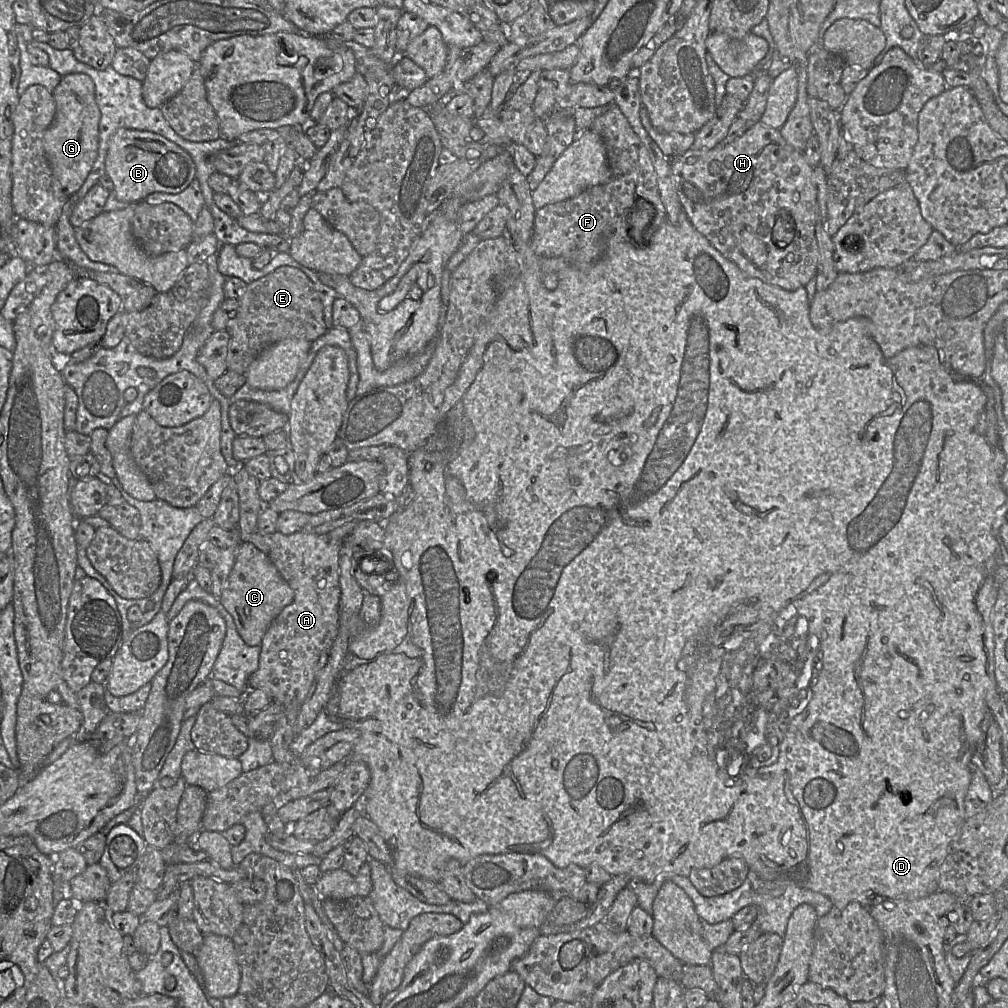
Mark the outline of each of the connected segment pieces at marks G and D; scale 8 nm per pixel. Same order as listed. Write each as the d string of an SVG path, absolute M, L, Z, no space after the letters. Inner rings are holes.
M70 73L62 77L52 92L56 103L55 118L43 137L44 150L64 193L70 197L83 185L98 156L100 110L95 100L95 85L85 73Z
M686 217L686 220L684 220L684 221L681 221L681 222L679 222L679 223L678 223L678 224L671 224L671 223L670 223L670 222L669 222L669 221L668 221L668 220L666 220L666 221L665 221L665 222L664 222L664 223L663 223L663 224L662 224L662 225L661 225L661 226L660 226L660 227L659 227L659 228L658 228L658 230L657 230L657 231L656 231L656 232L655 232L655 233L654 233L654 234L653 234L653 235L652 235L652 237L651 237L651 238L650 238L650 239L649 239L649 241L648 241L648 242L647 242L647 243L646 243L646 244L645 244L645 245L643 245L643 246L639 246L639 245L634 245L634 244L632 244L632 243L631 243L631 242L630 242L630 240L629 240L629 238L628 238L628 236L627 236L627 233L626 233L626 236L625 236L625 237L623 237L623 236L621 236L621 234L620 234L620 233L614 233L614 234L613 234L613 235L612 235L612 236L611 236L611 238L610 238L610 240L609 240L609 244L608 244L608 247L607 247L607 250L606 250L606 252L605 252L605 254L604 254L604 256L603 256L603 257L602 257L602 259L601 259L601 260L600 260L600 261L598 261L598 262L597 262L597 263L595 263L595 264L594 264L594 265L592 265L592 266L590 266L590 267L588 267L588 268L585 268L585 269L581 269L581 268L576 268L576 267L574 267L574 266L572 266L572 265L571 265L571 264L569 264L569 263L568 263L568 262L567 262L567 261L565 261L565 260L564 260L564 259L562 259L562 258L550 258L550 257L543 257L543 256L539 256L539 255L537 255L537 254L536 254L536 253L535 253L535 251L534 251L534 250L533 250L533 249L532 249L532 247L531 247L531 245L530 245L530 243L526 243L526 245L523 245L523 246L515 246L515 247L514 247L514 251L515 251L515 255L516 255L516 261L517 261L517 271L516 271L516 272L515 272L515 275L514 275L514 277L513 277L513 281L512 281L512 283L511 283L511 284L510 284L510 285L509 285L509 286L507 286L507 287L505 287L505 288L503 288L503 289L502 289L502 290L501 290L501 291L500 291L500 292L499 292L499 295L498 295L498 298L497 298L497 300L496 300L496 302L495 302L495 304L494 304L494 307L493 307L493 308L492 308L492 310L491 310L491 311L490 311L490 313L489 313L489 314L488 314L488 316L487 316L487 317L486 317L486 318L485 318L485 319L484 319L484 320L483 320L483 322L482 322L482 323L481 323L481 324L480 324L480 326L479 326L479 328L478 328L478 331L477 331L477 334L476 334L476 336L475 336L475 340L474 340L474 344L473 344L473 346L472 346L472 347L471 347L471 348L470 348L470 350L469 350L469 352L468 352L468 354L467 354L467 356L466 356L466 357L465 357L465 359L464 359L464 361L463 361L463 363L462 363L462 364L461 364L461 367L460 367L460 369L459 369L459 372L458 372L458 374L457 374L457 376L456 376L456 378L455 378L455 380L454 380L454 382L453 382L453 383L452 383L452 384L451 384L451 385L450 385L450 386L449 386L449 387L448 387L448 388L447 388L447 389L446 389L446 391L445 391L445 394L444 394L444 399L443 399L443 403L442 403L442 406L441 406L441 423L442 423L442 429L443 429L443 432L444 432L444 435L445 435L445 439L446 439L446 441L445 441L445 448L443 448L443 449L441 449L441 450L427 450L427 449L425 449L425 448L424 448L424 447L423 447L423 448L419 448L419 449L417 449L417 450L415 450L415 451L412 451L412 452L410 452L410 453L408 453L408 464L409 464L409 484L410 484L410 485L411 485L411 486L412 486L412 488L413 488L413 491L414 491L414 498L413 498L413 500L412 500L412 501L411 501L411 503L410 503L410 504L409 504L409 505L408 505L408 506L407 506L407 507L406 507L406 508L404 508L404 509L402 509L402 510L400 510L400 511L398 511L398 512L397 512L397 513L396 513L396 514L394 514L394 515L393 515L393 516L391 516L391 517L390 517L390 518L389 518L389 519L388 519L388 520L387 520L387 521L385 521L385 522L384 522L384 531L385 531L385 539L384 539L384 544L385 544L385 549L386 549L386 554L387 554L387 555L388 555L388 554L389 554L389 555L388 555L388 556L387 556L387 558L388 558L388 560L389 560L389 563L390 563L390 566L391 566L391 567L390 567L390 569L389 569L389 570L385 570L385 571L381 571L381 570L379 570L379 568L377 568L377 571L378 571L378 573L380 573L380 574L383 574L383 575L384 575L384 576L385 576L385 575L386 575L386 580L385 580L385 584L388 584L388 585L387 585L387 588L386 588L386 589L385 589L385 591L384 591L384 593L383 593L383 594L382 594L382 595L381 595L381 596L380 596L380 600L381 600L381 614L380 614L380 619L379 619L379 621L378 621L378 623L377 623L377 624L376 624L376 625L374 625L374 626L372 626L372 627L367 627L367 628L365 628L365 629L364 629L364 630L362 630L362 631L361 631L361 632L360 632L360 633L359 633L359 634L357 634L357 635L356 635L356 636L355 636L355 637L354 637L354 638L353 638L353 639L352 639L352 640L351 640L351 641L350 641L350 643L349 643L349 646L348 646L348 650L347 650L347 654L346 654L346 657L345 657L345 659L344 659L344 661L343 661L343 664L342 664L342 667L341 667L341 669L340 669L340 671L339 671L339 673L338 673L338 675L337 675L337 677L336 677L336 680L335 680L335 683L334 683L334 685L333 685L333 687L332 687L332 690L331 690L331 693L330 693L330 696L329 696L329 699L328 699L328 702L327 702L327 703L326 703L326 706L325 706L325 708L324 708L324 711L325 711L325 713L326 713L326 714L327 714L327 715L328 715L328 717L329 717L329 718L330 718L330 719L331 719L331 720L332 720L332 721L334 721L334 722L336 722L336 723L340 723L340 724L342 724L342 725L343 725L343 727L344 727L344 728L352 728L352 729L354 729L354 730L356 730L356 731L357 731L357 732L358 732L358 734L359 734L359 737L358 737L358 739L357 739L357 741L356 741L356 743L355 743L355 745L354 745L354 748L353 748L353 750L352 750L352 752L351 752L351 754L350 754L350 756L349 756L349 758L348 758L348 759L353 759L353 760L359 760L359 761L362 761L362 762L364 762L364 763L365 763L365 764L366 764L366 765L367 765L367 766L368 766L368 768L369 768L369 770L370 770L370 782L369 782L369 785L368 785L368 787L367 787L367 789L366 789L366 791L365 791L365 794L364 794L364 797L363 797L363 799L362 799L362 802L361 802L361 805L360 805L360 806L361 806L361 811L362 811L362 813L363 813L363 814L364 814L364 815L366 815L366 816L367 816L367 817L368 817L368 818L369 818L369 819L370 819L370 820L371 820L371 821L372 821L372 822L373 822L373 823L375 823L375 824L376 824L376 825L377 825L377 827L378 827L378 828L379 828L379 830L380 830L380 832L381 832L381 834L382 834L382 837L383 837L383 839L384 839L384 840L385 840L385 842L386 842L386 843L387 843L387 845L388 845L388 847L389 847L389 849L390 849L390 851L391 851L391 854L392 854L392 858L393 858L393 863L394 863L394 866L395 866L395 867L396 867L396 868L397 868L397 869L398 869L398 870L400 870L400 871L403 871L403 872L405 872L405 873L408 873L408 874L411 874L411 875L414 875L414 876L418 876L418 877L422 877L422 878L424 878L424 879L427 879L427 880L430 880L430 881L433 881L433 882L436 882L436 883L438 883L438 882L439 882L439 881L440 881L440 880L441 880L441 878L442 878L442 876L443 876L443 873L444 873L444 870L445 870L445 867L446 867L446 865L447 865L447 863L448 863L448 862L449 862L449 861L450 861L450 860L451 860L451 859L455 859L455 860L457 860L457 861L459 861L459 862L460 862L460 863L461 863L461 864L464 864L464 863L466 863L466 862L468 862L468 861L469 861L469 860L471 860L471 859L472 859L472 858L475 858L475 857L477 857L477 856L480 856L480 855L484 855L484 854L489 854L489 855L496 855L496 854L505 854L505 853L536 853L536 854L540 854L540 855L542 855L542 856L544 856L544 857L546 857L546 858L547 858L547 859L548 859L548 860L549 860L549 861L550 861L550 862L551 862L551 863L552 863L552 864L553 864L553 865L554 865L554 866L556 866L556 867L557 867L557 868L566 868L566 867L567 867L567 866L569 866L569 865L570 865L570 864L576 864L576 865L578 865L578 866L579 866L579 867L581 867L581 868L583 868L583 869L584 869L584 868L585 868L585 867L587 867L587 866L589 866L589 865L591 865L591 864L597 864L597 865L599 865L599 866L600 866L600 867L602 867L602 868L603 868L603 869L604 869L604 870L605 870L605 871L606 871L606 872L607 872L607 873L608 873L608 874L610 874L610 875L611 875L611 876L617 876L617 875L627 875L627 876L629 876L629 878L630 878L630 879L631 879L631 880L639 880L639 881L643 881L643 882L645 882L645 883L648 883L648 884L650 884L650 883L653 883L653 882L654 882L654 881L655 881L655 879L656 879L656 878L657 878L657 877L659 877L659 876L664 876L664 875L677 875L677 876L684 876L684 877L688 877L688 876L689 876L689 874L690 874L690 873L691 873L691 871L692 871L692 870L695 870L695 869L702 869L702 868L712 868L712 867L714 867L714 866L716 866L716 865L717 865L717 864L719 864L719 863L720 863L720 862L721 862L721 861L722 861L722 860L724 860L724 859L725 859L725 858L729 858L729 857L740 857L740 858L742 858L742 859L743 859L743 860L744 860L744 861L745 861L745 862L746 862L746 864L747 864L747 866L748 866L748 869L749 869L749 870L751 870L751 871L753 871L753 872L755 872L755 873L756 873L756 874L757 874L757 875L758 875L758 876L759 876L759 877L760 877L760 878L762 878L762 879L764 879L764 880L767 880L767 881L773 881L773 880L777 880L777 879L780 879L780 878L789 878L789 879L791 879L791 880L792 880L792 881L794 881L794 882L795 882L795 883L796 883L796 884L798 884L798 885L799 885L799 886L800 886L800 887L802 887L802 888L805 888L805 889L808 889L808 890L811 890L811 891L814 891L814 892L818 892L818 893L821 893L821 894L823 894L823 895L825 895L825 896L826 896L826 897L828 897L828 898L829 898L829 899L830 899L830 900L831 900L831 902L832 902L832 904L833 904L833 906L835 906L835 907L838 907L838 908L843 908L843 907L845 907L845 906L846 906L846 905L848 905L848 904L849 904L849 903L850 903L850 902L858 902L858 903L860 903L860 904L861 904L861 905L862 905L862 906L863 906L863 907L867 907L867 908L868 908L868 907L869 907L869 906L870 906L870 905L871 905L871 904L872 904L872 903L873 903L873 902L874 902L874 901L875 901L875 900L876 900L876 899L878 899L878 898L903 898L903 899L919 899L919 898L925 898L925 897L927 897L927 896L929 896L929 895L931 895L931 894L933 894L933 893L935 893L935 892L937 892L937 891L939 891L939 887L938 887L938 883L939 883L939 877L940 877L940 866L941 866L941 864L942 864L942 863L943 863L943 861L944 861L944 860L945 860L945 858L946 858L946 856L947 856L947 855L948 855L948 852L949 852L949 848L950 848L950 846L951 846L951 843L952 843L952 842L953 842L953 841L954 841L954 839L955 839L955 838L956 838L956 837L957 837L957 836L958 836L958 834L959 834L959 833L960 833L960 831L961 831L961 828L962 828L962 825L963 825L963 823L964 823L964 821L965 821L965 820L966 820L966 818L965 818L965 805L964 805L964 802L965 802L965 797L966 797L966 794L967 794L967 791L968 791L968 789L969 789L969 786L970 786L970 783L971 783L971 771L970 771L970 764L971 764L971 763L972 763L972 761L971 761L971 760L972 760L972 754L973 754L973 752L974 752L974 749L975 749L975 747L976 747L976 746L977 746L977 745L978 745L978 744L979 744L979 743L980 743L980 741L981 741L981 739L982 739L982 734L983 734L983 731L982 731L982 727L981 727L981 724L982 724L982 722L983 722L983 721L984 721L984 720L985 720L985 719L986 719L986 717L987 717L987 715L988 715L988 714L989 714L989 709L988 709L988 706L987 706L987 702L986 702L986 696L987 696L987 694L988 694L988 693L989 693L989 692L990 692L990 691L992 691L992 690L996 690L996 689L998 689L998 687L997 687L997 683L996 683L996 679L995 679L995 660L994 660L994 632L993 632L993 626L992 626L992 621L991 621L991 612L992 612L992 609L993 609L993 607L994 607L994 604L995 604L995 601L996 601L996 599L997 599L997 595L998 595L998 587L997 587L997 586L996 586L996 585L995 585L995 583L994 583L994 573L995 573L995 570L996 570L996 568L997 568L997 567L998 567L998 566L999 566L999 565L1000 565L1000 564L1002 564L1002 563L1001 563L1001 559L1000 559L1000 546L999 546L999 544L998 544L998 542L997 542L997 540L996 540L996 538L995 538L995 536L994 536L994 535L993 535L993 532L992 532L992 527L993 527L993 522L994 522L994 519L995 519L995 515L996 515L996 511L997 511L997 509L998 509L998 508L999 508L999 507L1000 507L1000 506L1001 506L1001 505L1002 505L1002 504L1004 504L1004 503L1005 503L1005 501L1006 501L1006 499L1007 499L1007 495L1006 495L1006 493L1005 493L1005 491L1004 491L1004 489L1003 489L1003 488L1002 488L1002 485L1001 485L1001 477L1002 477L1002 474L1003 474L1003 471L1004 471L1004 470L1002 470L1002 472L1001 472L1001 473L998 473L998 469L997 469L997 459L996 459L996 454L995 454L995 451L996 451L996 449L998 449L998 448L1001 448L1001 447L1000 447L1000 436L999 436L999 433L998 433L998 429L997 429L997 416L996 416L996 412L995 412L995 410L994 410L994 395L993 395L993 391L992 391L992 389L990 389L990 388L988 388L988 387L986 387L986 386L985 386L985 385L983 385L983 384L982 384L982 382L981 382L981 380L979 380L979 379L973 379L973 378L970 378L970 377L964 377L964 376L960 376L960 375L958 375L958 374L955 374L955 373L954 373L954 372L953 372L953 371L952 371L952 370L951 370L951 368L950 368L950 367L949 367L949 366L948 366L948 365L947 365L947 363L946 363L946 362L945 362L945 361L944 361L944 359L943 359L943 357L942 357L942 356L941 356L941 354L940 354L940 352L939 352L939 351L938 351L938 350L937 350L937 349L936 349L936 348L935 348L935 347L933 347L933 346L916 346L916 347L909 347L909 348L906 348L906 349L904 349L904 350L902 350L902 351L901 351L901 352L899 352L899 353L898 353L898 354L897 354L897 355L895 355L895 356L894 356L894 357L891 357L891 358L885 358L885 357L884 357L884 356L883 356L883 353L882 353L882 351L881 351L881 349L880 349L880 347L879 347L879 345L878 345L878 344L877 344L877 343L876 343L876 342L875 342L875 341L874 341L874 340L873 340L873 338L872 338L872 337L871 337L871 336L870 336L870 321L869 321L869 320L868 320L868 319L866 319L866 318L864 318L864 317L855 317L855 318L850 318L850 319L848 319L848 320L846 320L846 321L843 321L843 322L838 322L838 323L836 323L836 324L834 324L834 325L833 325L833 326L831 326L831 327L830 327L830 328L829 328L829 329L827 329L827 330L818 330L818 329L817 329L817 328L815 328L815 327L814 327L814 326L813 326L813 324L812 324L812 323L811 323L811 320L810 320L810 318L809 318L809 309L810 309L810 301L809 301L809 300L808 300L808 297L807 297L807 291L806 291L806 288L805 288L805 287L800 287L800 288L798 288L798 289L796 289L796 290L794 290L794 291L787 291L787 290L784 290L784 289L782 289L782 288L780 288L780 287L778 287L778 286L776 286L776 285L772 285L772 284L767 284L767 283L765 283L765 282L763 282L763 281L761 281L761 280L760 280L760 279L758 279L758 278L755 278L755 277L750 277L750 276L748 276L748 275L747 275L747 274L746 274L746 273L744 273L744 272L743 272L743 271L742 271L742 270L741 270L741 269L740 269L740 268L739 268L739 267L738 267L738 266L737 266L737 265L736 265L736 264L735 264L735 263L734 263L734 262L732 262L732 261L730 261L730 260L729 260L729 259L727 259L727 258L725 258L725 257L724 257L724 256L723 256L723 255L722 255L722 254L721 254L721 253L720 253L720 252L719 252L719 251L718 251L718 250L717 250L717 249L716 249L716 248L715 248L715 247L714 247L714 246L713 246L713 245L712 245L712 244L711 244L711 243L710 243L710 242L709 242L709 240L708 240L708 239L707 239L707 238L706 238L706 237L705 237L705 236L704 236L704 235L702 235L702 234L701 234L701 233L700 233L700 232L699 232L699 231L697 231L697 230L696 230L696 229L695 229L695 227L694 227L694 226L693 226L693 225L692 225L692 223L691 223L691 221L690 221L690 220L689 220L689 219L688 219L688 217ZM545 275L555 275L555 276L556 276L556 278L557 278L557 281L558 281L558 284L557 284L557 285L556 285L556 287L554 287L554 288L553 288L553 289L548 289L548 288L546 288L546 287L545 287L545 286L544 286L544 284L543 284L543 282L542 282L542 280L543 280L543 277L544 277L544 276L545 276ZM778 666L781 666L781 667L780 667L780 670L781 670L781 669L785 669L785 674L788 674L788 685L791 685L791 686L784 686L784 676L781 676L781 675L776 675L776 671L777 671L777 667L778 667Z

